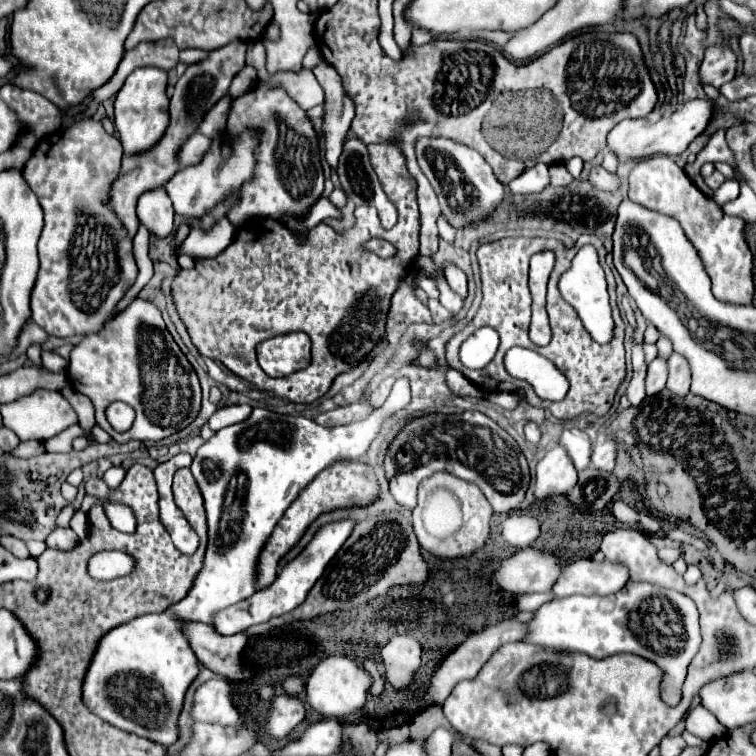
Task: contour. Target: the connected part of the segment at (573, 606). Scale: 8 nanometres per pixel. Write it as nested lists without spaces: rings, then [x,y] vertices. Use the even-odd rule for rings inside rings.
[[[627,582],[623,590],[611,596],[567,596],[567,598],[553,598],[545,602],[535,616],[527,622],[527,634],[523,642],[549,648],[549,650],[569,650],[569,652],[583,652],[589,654],[591,658],[607,658],[613,654],[621,652],[631,652],[639,654],[643,658],[649,658],[651,662],[659,664],[665,670],[665,680],[663,680],[663,690],[661,696],[669,704],[679,702],[679,688],[681,682],[685,680],[687,666],[691,658],[697,654],[699,644],[701,644],[701,634],[699,634],[699,622],[697,622],[697,606],[691,598],[659,588],[653,584],[637,584],[637,582]]]

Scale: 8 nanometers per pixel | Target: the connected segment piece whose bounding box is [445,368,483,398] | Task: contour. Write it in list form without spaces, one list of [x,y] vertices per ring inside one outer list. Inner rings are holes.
[[[447,368],[445,370],[445,378],[447,378],[447,384],[449,388],[459,394],[459,396],[475,396],[475,398],[483,398],[483,392],[473,384],[469,382],[461,372],[453,370],[453,368]]]

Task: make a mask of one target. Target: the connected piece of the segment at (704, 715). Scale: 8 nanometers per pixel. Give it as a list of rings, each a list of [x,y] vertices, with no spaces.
[[[695,706],[687,712],[685,716],[685,730],[689,730],[691,734],[695,734],[697,738],[705,740],[705,742],[715,742],[717,738],[721,738],[727,730],[717,722],[717,718],[713,714],[709,714],[703,706]]]

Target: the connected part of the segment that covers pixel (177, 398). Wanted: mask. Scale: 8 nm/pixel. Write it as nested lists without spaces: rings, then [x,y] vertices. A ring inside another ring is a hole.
[[[139,296],[109,320],[101,334],[89,334],[73,348],[69,380],[75,390],[93,402],[97,424],[119,444],[131,440],[155,442],[177,434],[187,428],[201,410],[201,384],[193,366],[167,330],[161,310]],[[115,400],[135,410],[135,422],[127,432],[113,430],[105,418],[107,406]]]

